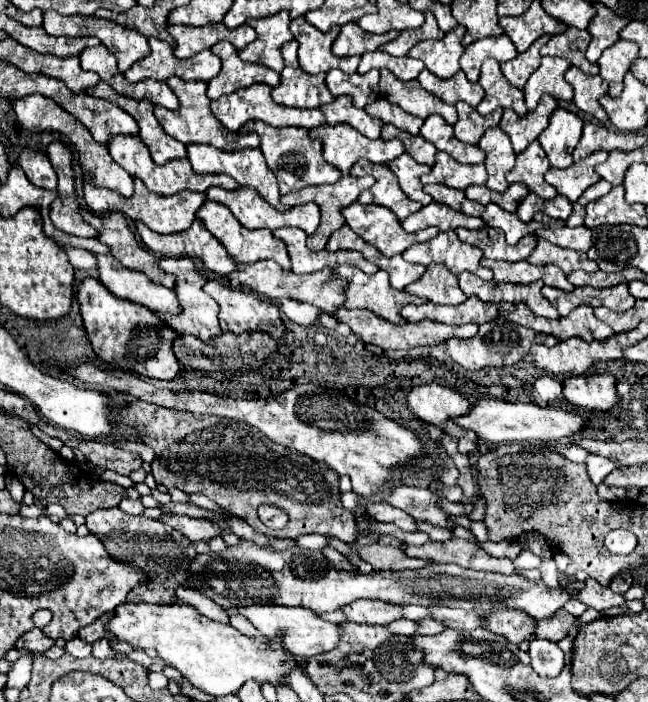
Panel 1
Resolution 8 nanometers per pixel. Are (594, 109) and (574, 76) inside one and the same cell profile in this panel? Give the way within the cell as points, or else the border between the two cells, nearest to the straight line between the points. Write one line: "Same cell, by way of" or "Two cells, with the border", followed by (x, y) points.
Same cell, by way of (578, 96)

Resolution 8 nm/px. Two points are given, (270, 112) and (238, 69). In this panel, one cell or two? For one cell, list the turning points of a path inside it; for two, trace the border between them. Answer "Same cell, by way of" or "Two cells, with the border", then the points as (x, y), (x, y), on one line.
Two cells, with the border (211, 101), (219, 100), (222, 96), (232, 94), (232, 92), (247, 88), (252, 84), (264, 83), (272, 88)

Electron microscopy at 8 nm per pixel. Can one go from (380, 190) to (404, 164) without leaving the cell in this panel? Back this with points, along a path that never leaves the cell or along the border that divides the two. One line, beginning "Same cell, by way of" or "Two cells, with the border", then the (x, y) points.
Two cells, with the border (387, 164), (396, 175), (404, 194), (410, 200), (415, 200), (422, 204), (423, 207)

